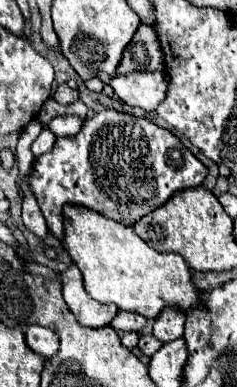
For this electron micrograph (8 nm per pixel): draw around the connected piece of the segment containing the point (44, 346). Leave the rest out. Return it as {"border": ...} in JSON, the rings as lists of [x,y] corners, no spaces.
{"border":[[[38,324],[26,328],[26,344],[44,358],[50,358],[54,356],[54,352],[58,352],[58,336]]]}

